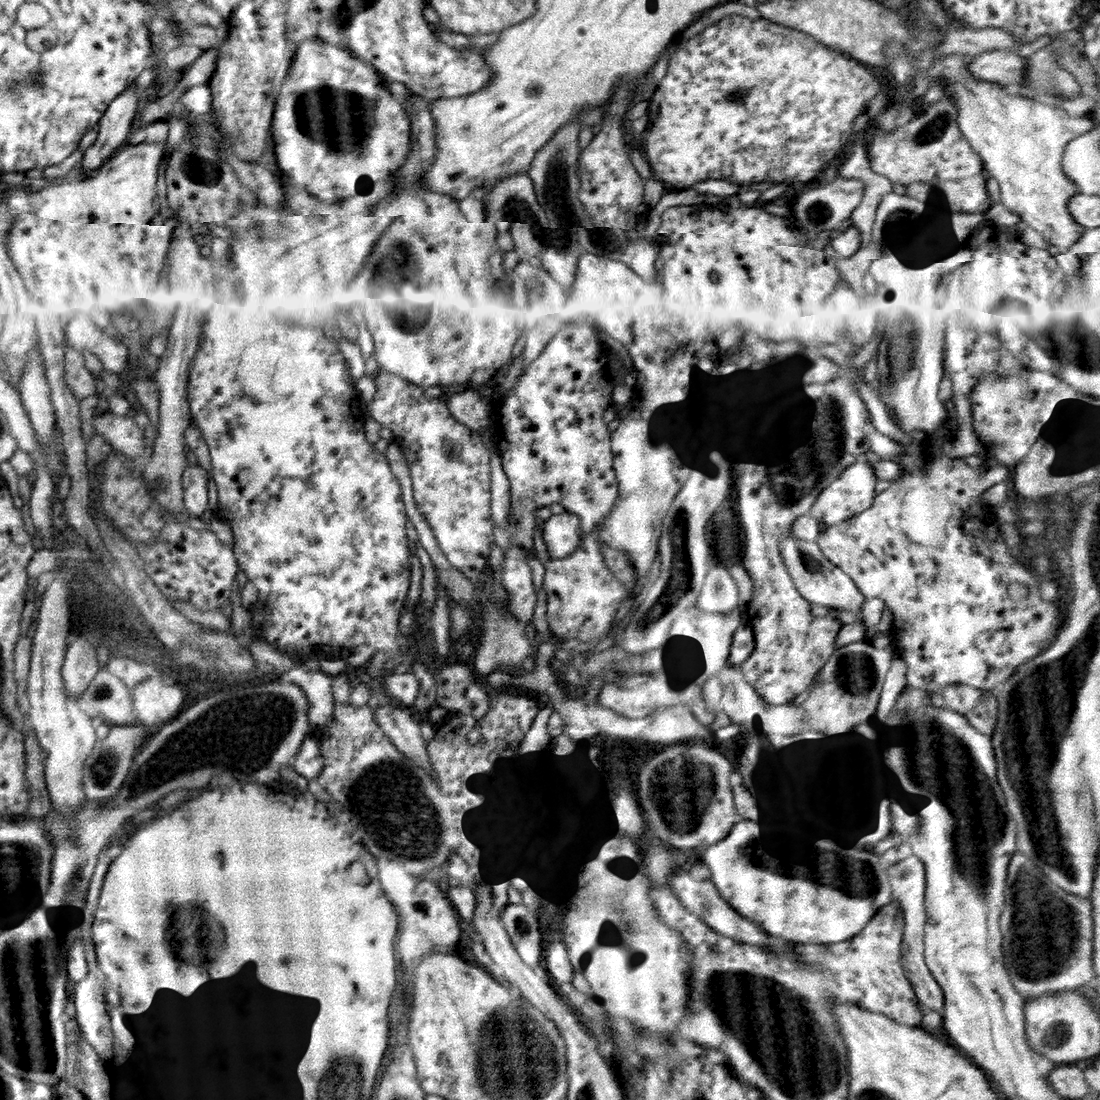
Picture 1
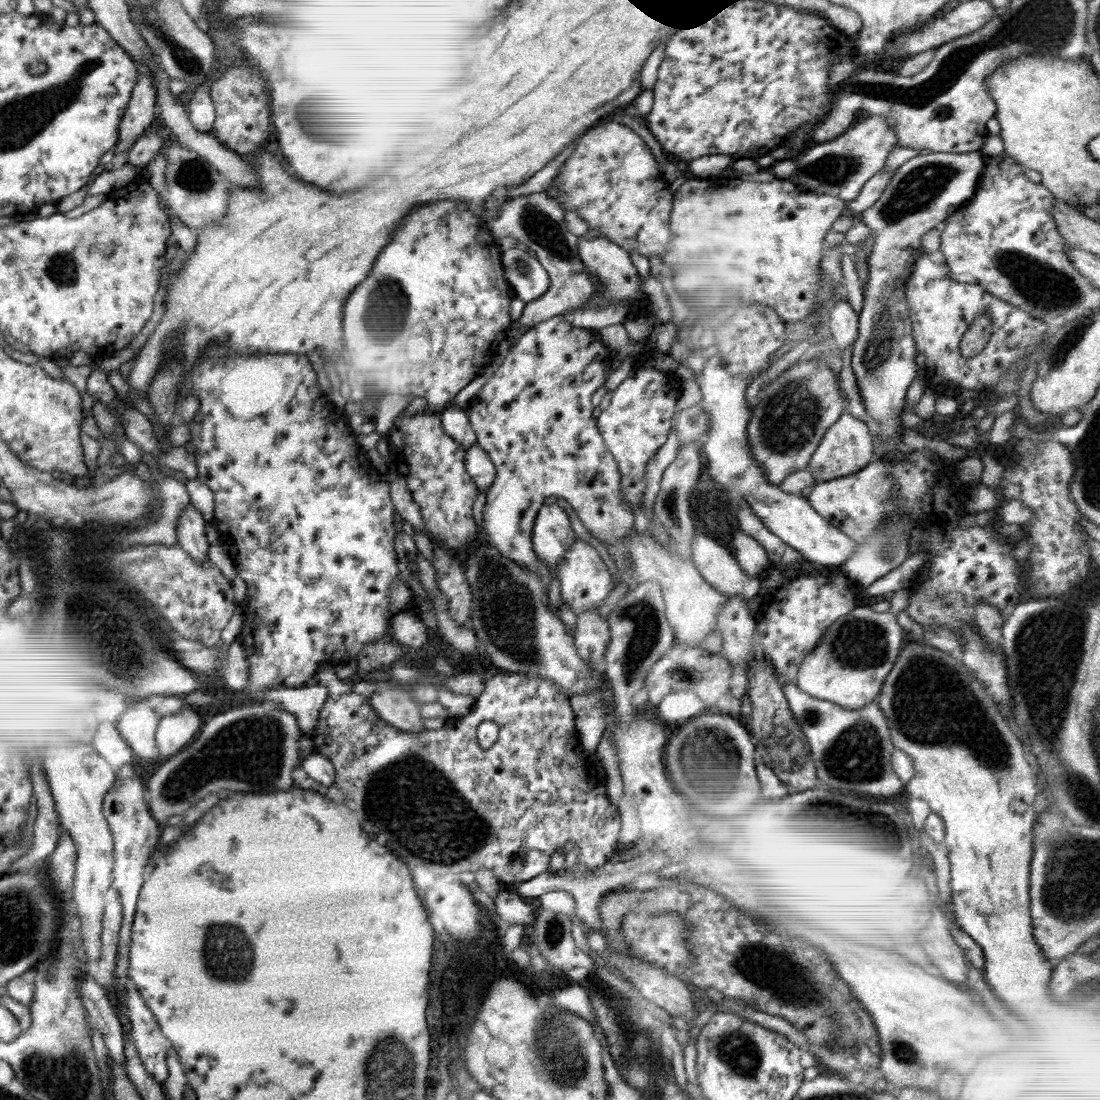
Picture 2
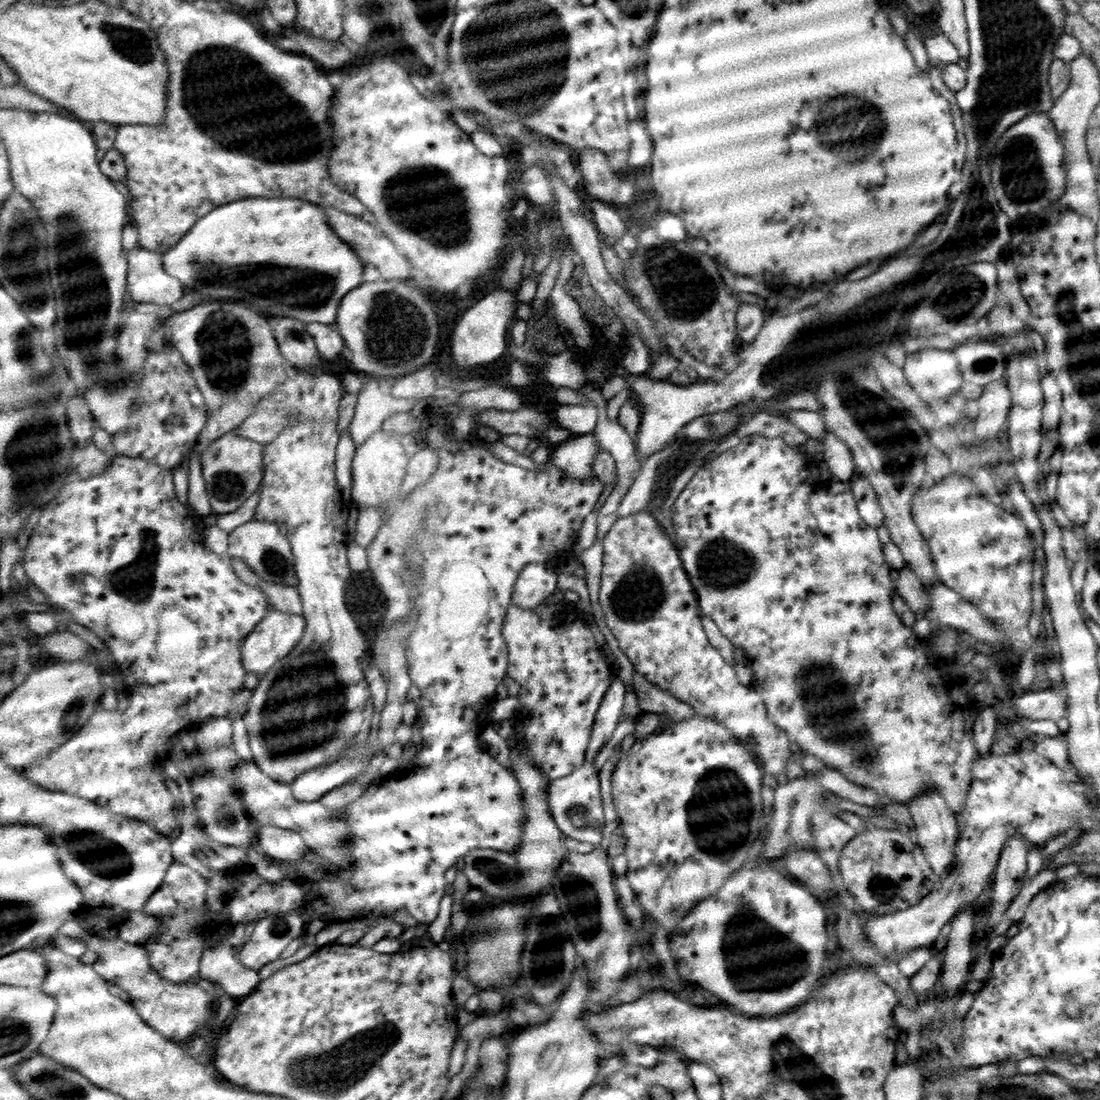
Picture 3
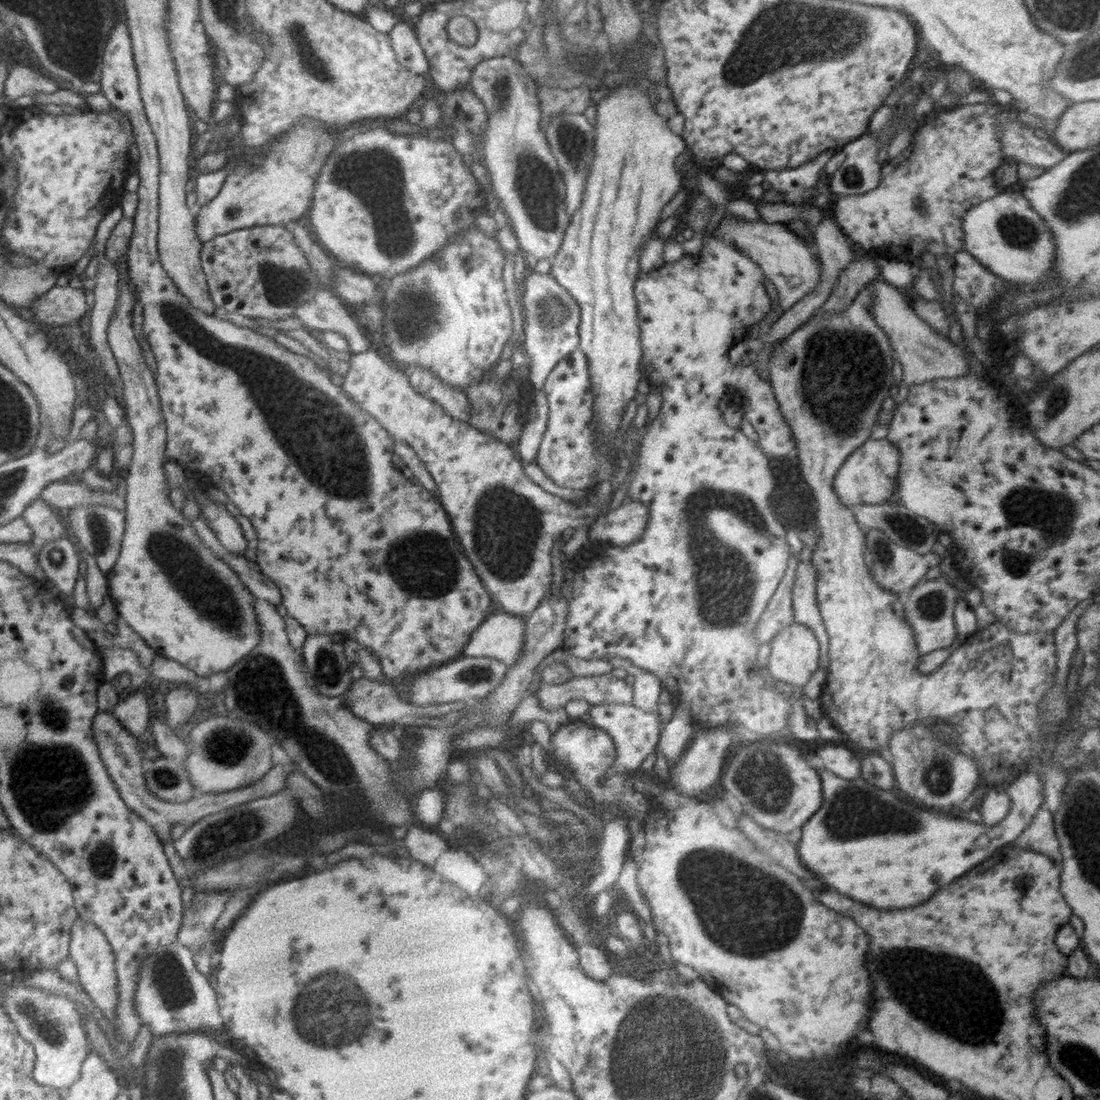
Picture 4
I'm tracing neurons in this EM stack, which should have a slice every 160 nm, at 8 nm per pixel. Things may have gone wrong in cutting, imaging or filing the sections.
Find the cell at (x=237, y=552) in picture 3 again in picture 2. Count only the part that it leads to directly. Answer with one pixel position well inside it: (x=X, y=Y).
(x=726, y=453)

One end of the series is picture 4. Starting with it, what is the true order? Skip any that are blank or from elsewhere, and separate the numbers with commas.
4, 3, 1, 2

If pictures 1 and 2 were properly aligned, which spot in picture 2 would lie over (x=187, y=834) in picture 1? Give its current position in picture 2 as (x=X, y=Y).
(x=215, y=856)

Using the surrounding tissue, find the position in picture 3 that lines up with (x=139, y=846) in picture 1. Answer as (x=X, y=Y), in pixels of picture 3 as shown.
(x=920, y=214)

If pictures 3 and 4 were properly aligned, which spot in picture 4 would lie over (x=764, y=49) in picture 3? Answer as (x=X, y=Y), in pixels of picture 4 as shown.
(x=417, y=1082)

